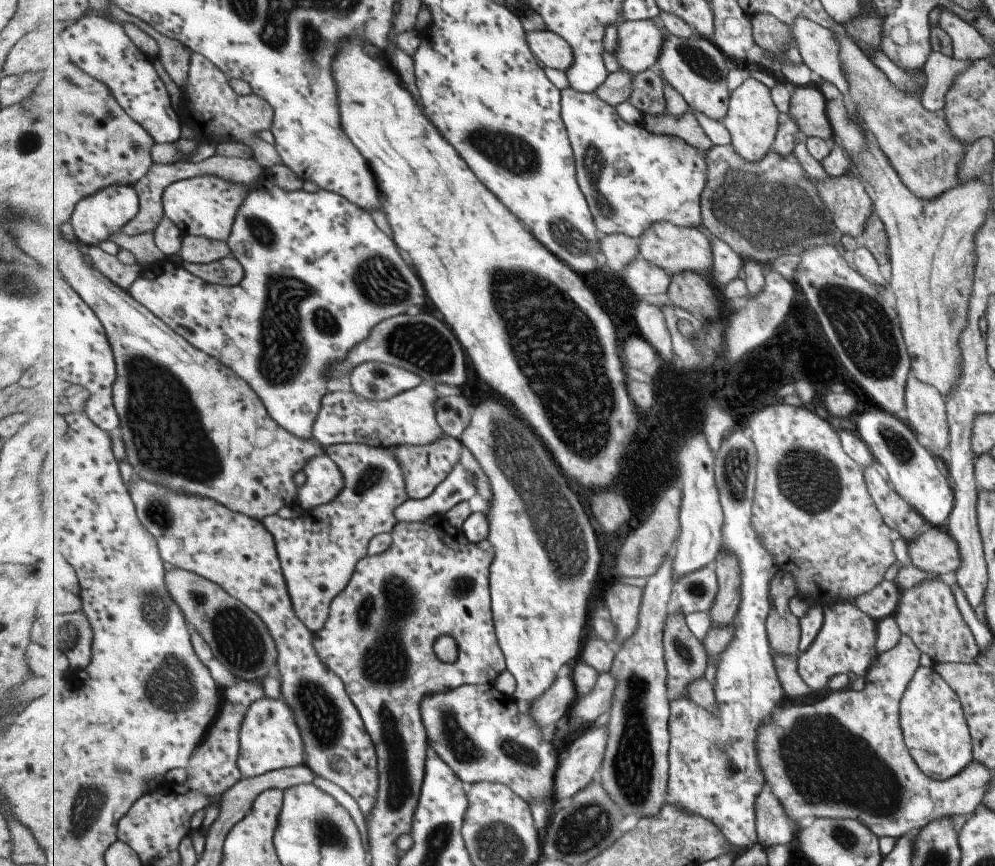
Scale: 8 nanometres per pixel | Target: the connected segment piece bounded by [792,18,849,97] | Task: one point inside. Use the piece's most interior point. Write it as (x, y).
(820, 54)

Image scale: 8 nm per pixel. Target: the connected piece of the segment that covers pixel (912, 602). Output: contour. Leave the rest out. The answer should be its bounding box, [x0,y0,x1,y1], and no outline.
[892,575,979,664]

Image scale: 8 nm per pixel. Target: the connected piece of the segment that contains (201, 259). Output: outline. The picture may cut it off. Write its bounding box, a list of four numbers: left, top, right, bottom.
[179,235,231,263]

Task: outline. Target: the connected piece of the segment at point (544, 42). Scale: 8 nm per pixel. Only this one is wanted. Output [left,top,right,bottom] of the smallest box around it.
[526,30,575,71]

